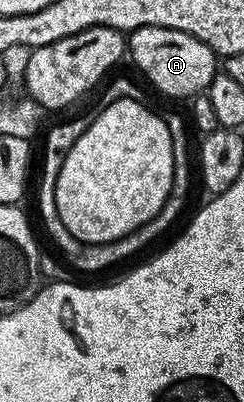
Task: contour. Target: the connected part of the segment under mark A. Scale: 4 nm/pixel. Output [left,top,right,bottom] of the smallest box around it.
[128,25,220,99]

